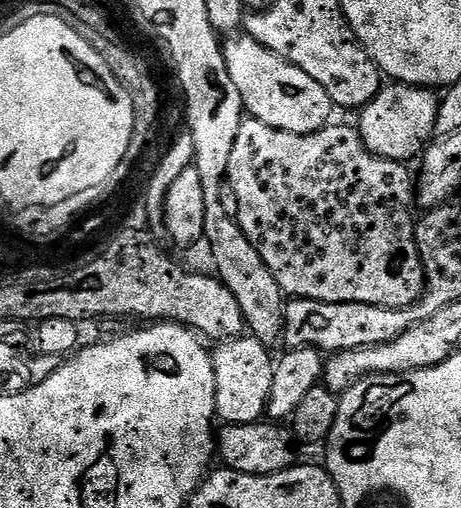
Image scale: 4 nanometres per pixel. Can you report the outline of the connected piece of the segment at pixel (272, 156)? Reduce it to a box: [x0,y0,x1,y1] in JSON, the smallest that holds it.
[226,118,426,308]

